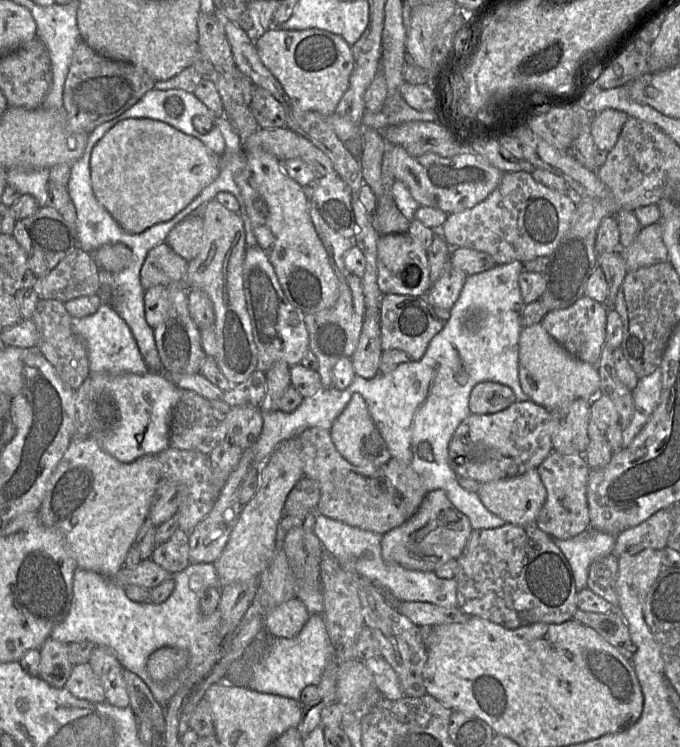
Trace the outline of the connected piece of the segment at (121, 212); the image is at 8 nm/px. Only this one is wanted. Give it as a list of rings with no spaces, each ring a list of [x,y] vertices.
[[[129,118],[110,129],[92,151],[91,184],[97,200],[119,225],[139,234],[188,206],[221,172],[222,156],[167,123]]]

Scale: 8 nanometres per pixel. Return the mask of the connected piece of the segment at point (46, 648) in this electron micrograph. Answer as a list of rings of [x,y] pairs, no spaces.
[[[49,637],[40,648],[40,677],[55,688],[65,686],[73,669],[68,644]]]

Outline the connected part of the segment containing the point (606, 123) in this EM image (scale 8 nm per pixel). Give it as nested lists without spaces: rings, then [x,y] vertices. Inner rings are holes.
[[[605,109],[596,114],[591,126],[595,147],[600,151],[611,150],[628,118],[626,113],[615,109]]]

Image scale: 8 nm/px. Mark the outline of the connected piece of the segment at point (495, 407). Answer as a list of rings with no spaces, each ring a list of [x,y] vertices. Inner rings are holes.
[[[483,381],[471,390],[469,411],[472,414],[492,414],[507,408],[515,401],[515,394],[508,386],[498,382]]]

